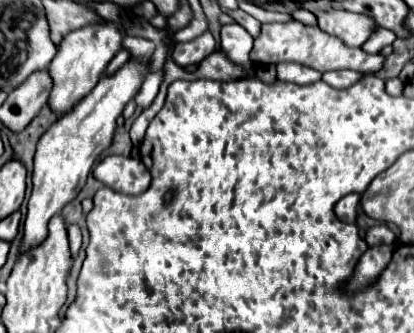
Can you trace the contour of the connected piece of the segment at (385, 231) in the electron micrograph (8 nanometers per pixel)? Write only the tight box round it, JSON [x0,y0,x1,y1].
[365,225,397,245]

